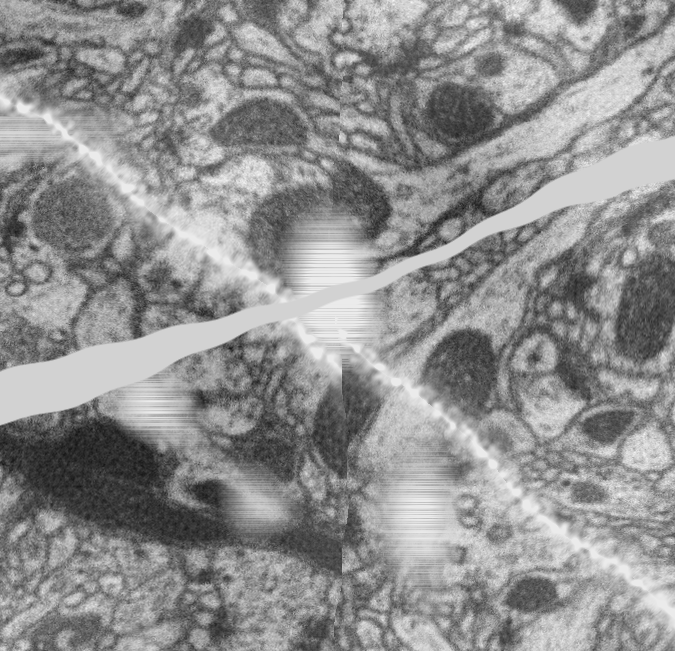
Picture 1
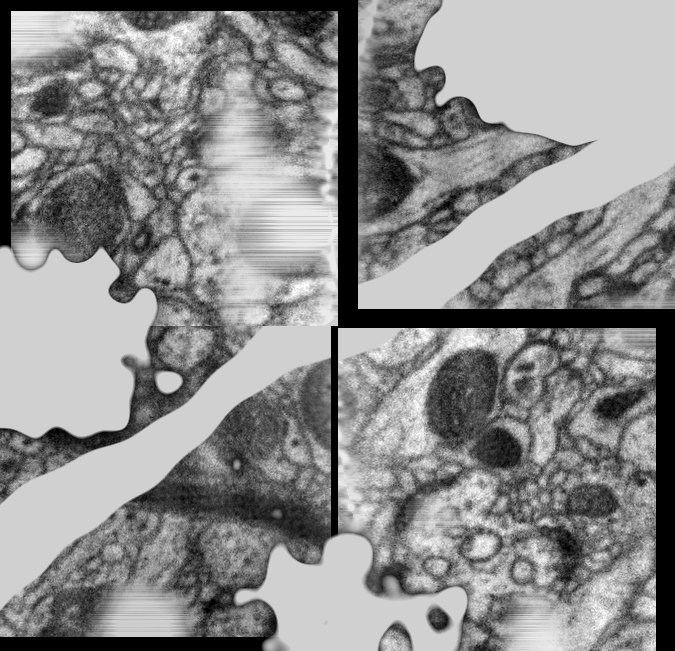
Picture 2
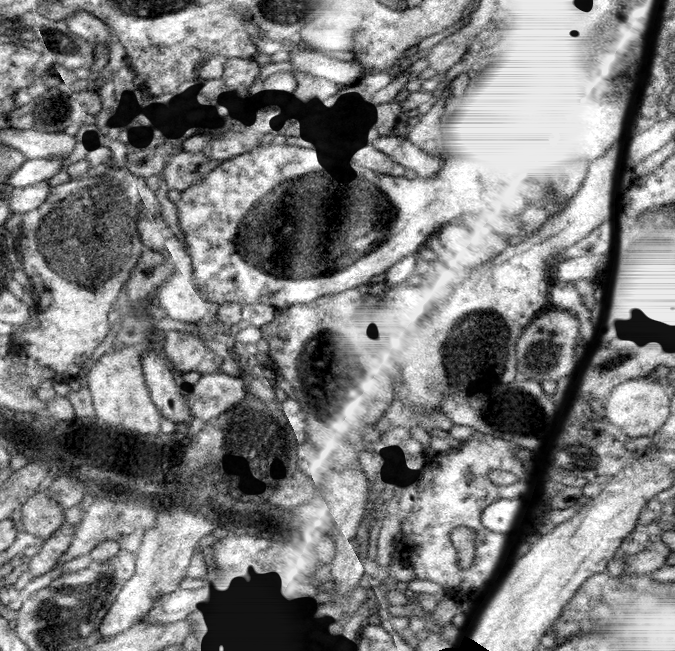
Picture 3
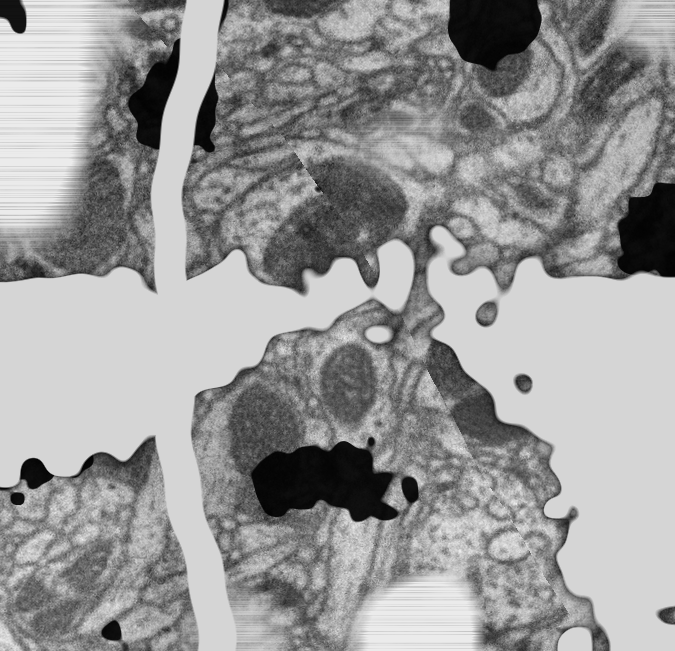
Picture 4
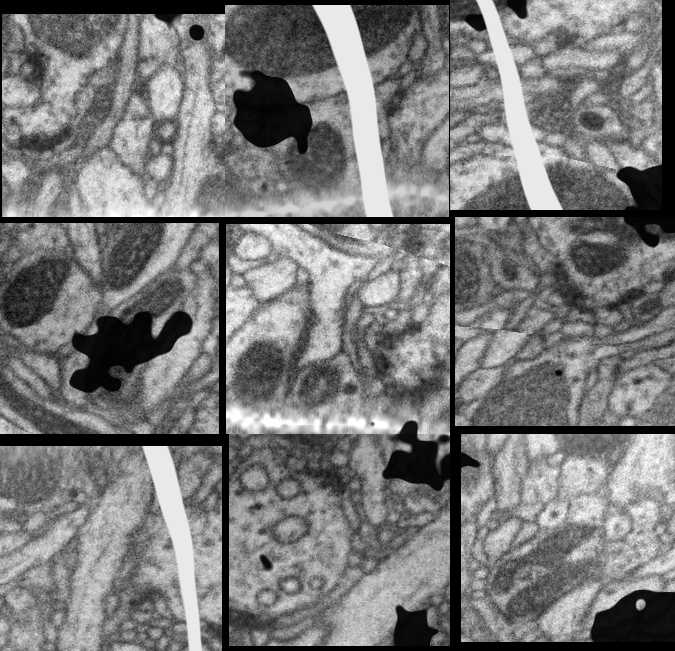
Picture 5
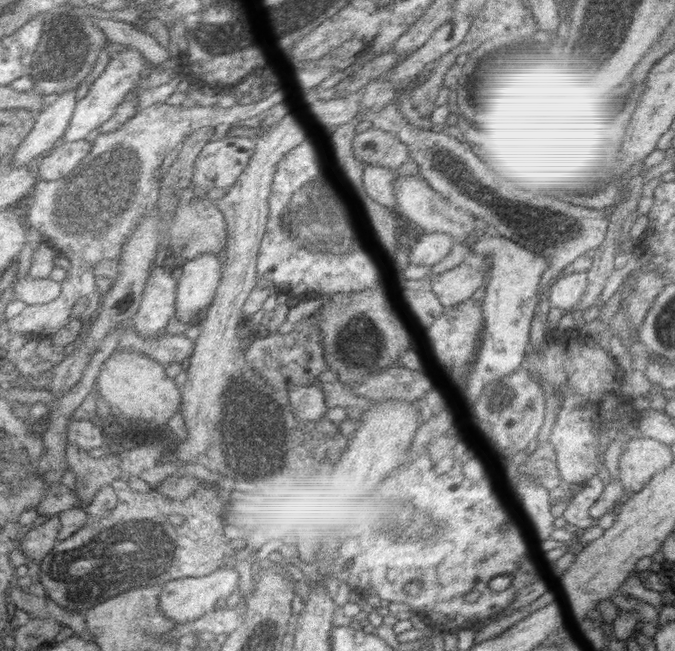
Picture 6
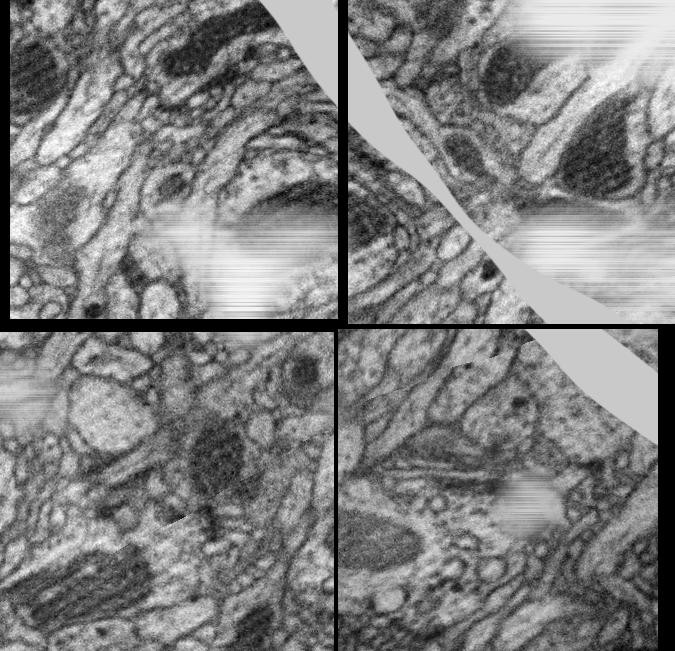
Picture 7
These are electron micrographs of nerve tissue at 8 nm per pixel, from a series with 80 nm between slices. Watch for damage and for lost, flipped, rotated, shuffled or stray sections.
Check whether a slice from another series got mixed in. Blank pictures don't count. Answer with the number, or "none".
none

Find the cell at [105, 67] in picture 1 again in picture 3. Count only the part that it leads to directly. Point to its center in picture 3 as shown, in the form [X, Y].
[93, 31]

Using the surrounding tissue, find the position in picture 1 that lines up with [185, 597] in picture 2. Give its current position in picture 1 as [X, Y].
[193, 622]

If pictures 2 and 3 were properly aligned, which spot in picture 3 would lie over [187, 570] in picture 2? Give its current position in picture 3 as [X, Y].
[189, 576]

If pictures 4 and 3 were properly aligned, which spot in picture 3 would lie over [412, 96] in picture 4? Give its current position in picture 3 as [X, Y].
[398, 104]

